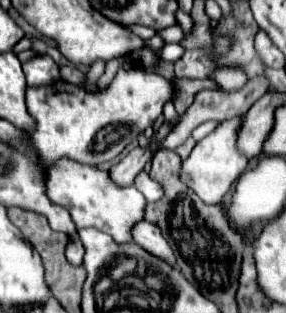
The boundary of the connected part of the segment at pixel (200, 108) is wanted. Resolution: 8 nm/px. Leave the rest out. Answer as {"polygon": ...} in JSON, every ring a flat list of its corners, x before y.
{"polygon":[[257,76,253,80,249,80,247,86,243,86,239,92,233,92,233,94,223,94,223,92,217,92,217,90,201,90,195,96,195,102,187,108,187,112,179,118,177,126,171,130,171,134,163,140,163,148,171,148,175,150,177,146,181,146,193,132,195,126,207,122,207,120,215,120,215,122,221,122,221,120,229,120,233,116,243,116,255,100,259,100,263,94,267,94,269,90,269,80,265,76]]}

